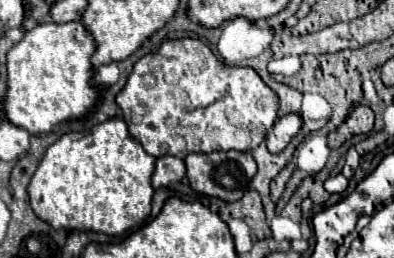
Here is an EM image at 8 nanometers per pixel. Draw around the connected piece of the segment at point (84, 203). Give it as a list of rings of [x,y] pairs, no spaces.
[[[108,119],[88,131],[66,133],[46,149],[44,159],[40,161],[28,185],[30,207],[34,209],[38,219],[46,221],[54,229],[96,231],[112,237],[124,235],[128,229],[140,225],[150,215],[150,201],[154,193],[150,177],[154,161],[156,157],[148,155],[142,145],[128,135],[128,127],[122,119]]]

